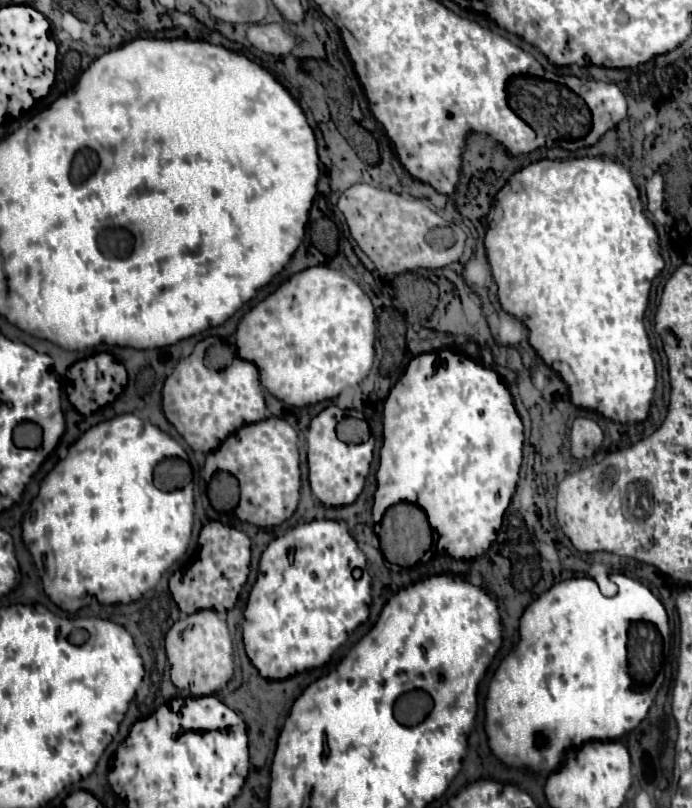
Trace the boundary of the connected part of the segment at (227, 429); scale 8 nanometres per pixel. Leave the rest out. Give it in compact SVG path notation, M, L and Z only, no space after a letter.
M197 354L181 358L175 366L175 374L165 380L163 412L193 450L211 452L241 426L265 418L267 406L259 382L259 370L253 362L241 358L235 358L223 370L207 368L203 358Z

